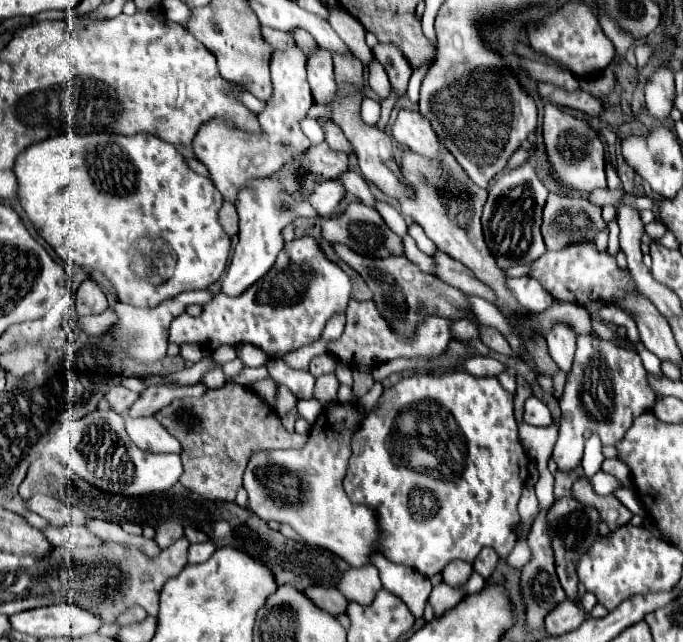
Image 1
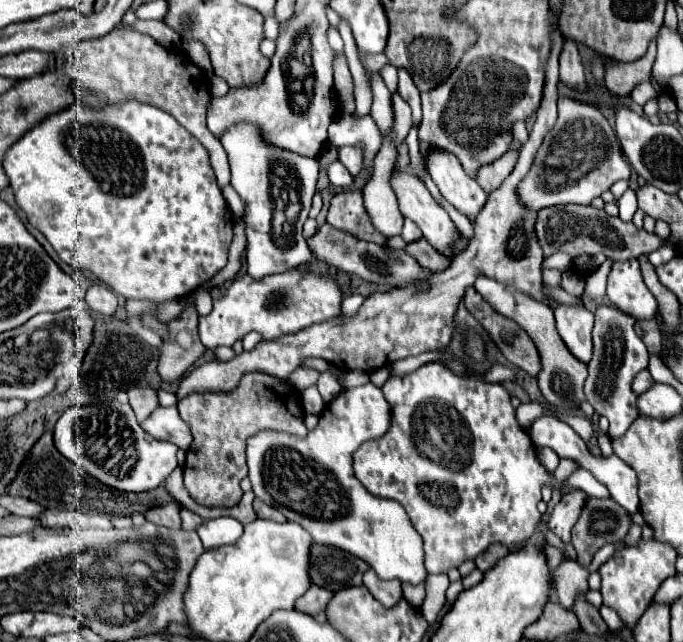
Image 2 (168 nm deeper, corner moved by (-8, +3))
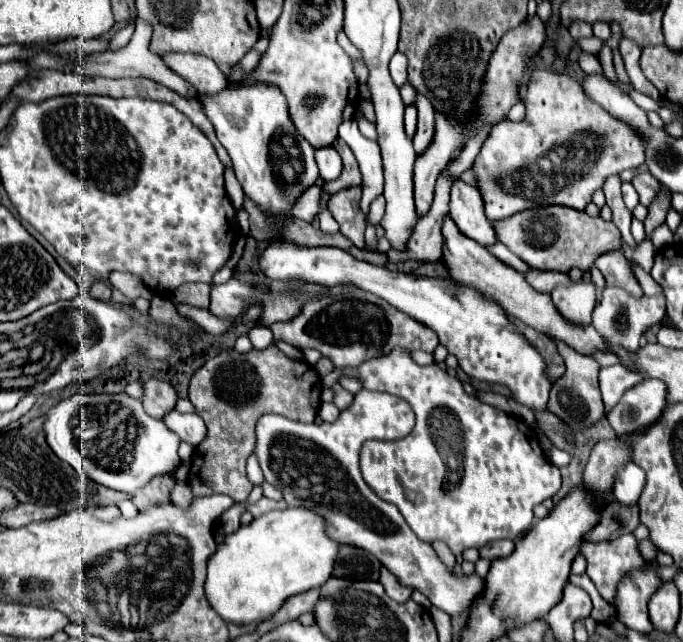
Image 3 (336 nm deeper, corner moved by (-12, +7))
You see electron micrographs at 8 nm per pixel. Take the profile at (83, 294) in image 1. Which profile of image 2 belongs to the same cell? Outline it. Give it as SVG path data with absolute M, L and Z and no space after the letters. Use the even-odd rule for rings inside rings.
M94 284L86 292L86 304L94 312L100 312L100 314L110 316L110 314L114 314L114 310L118 306L118 300L116 300L116 294L108 286Z

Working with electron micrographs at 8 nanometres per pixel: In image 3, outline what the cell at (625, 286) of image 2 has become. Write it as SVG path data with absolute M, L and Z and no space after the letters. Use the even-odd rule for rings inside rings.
M616 250L616 252L610 252L610 254L602 254L594 264L604 274L608 286L620 286L626 292L630 292L634 298L640 298L644 294L634 272L632 272L632 266L628 264L628 260L622 252Z

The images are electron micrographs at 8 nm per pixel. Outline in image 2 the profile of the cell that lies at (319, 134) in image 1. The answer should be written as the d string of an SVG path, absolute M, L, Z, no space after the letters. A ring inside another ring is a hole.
M343 113L330 124L328 128L328 140L334 146L356 146L362 150L362 172L372 174L374 156L378 154L382 140L380 130L374 124L372 116L354 118L350 114Z

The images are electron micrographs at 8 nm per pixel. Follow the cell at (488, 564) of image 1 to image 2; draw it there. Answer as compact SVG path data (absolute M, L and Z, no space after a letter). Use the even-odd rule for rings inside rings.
M492 544L484 554L480 554L480 558L474 560L474 562L476 562L476 568L482 570L482 572L486 572L486 570L490 570L490 568L500 560L500 558L504 558L508 552L510 552L510 550L508 550L506 546Z

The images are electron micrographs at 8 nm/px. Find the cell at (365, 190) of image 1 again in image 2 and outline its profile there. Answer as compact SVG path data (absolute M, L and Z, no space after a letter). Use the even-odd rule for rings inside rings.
M334 160L326 166L326 172L328 172L328 180L332 186L340 186L340 188L348 188L352 184L352 176L348 174L348 170L344 168L342 162Z

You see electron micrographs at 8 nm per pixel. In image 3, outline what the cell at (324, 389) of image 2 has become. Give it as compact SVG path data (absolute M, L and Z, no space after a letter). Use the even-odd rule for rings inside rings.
M334 384L332 386L332 392L334 392L334 404L336 404L336 408L344 410L344 408L350 406L350 402L352 402L354 396L348 390L344 390L340 384Z

